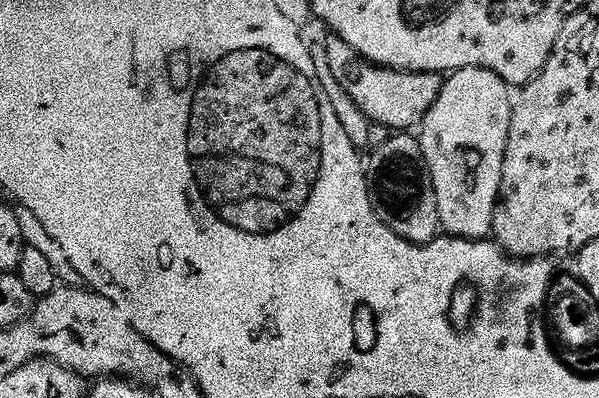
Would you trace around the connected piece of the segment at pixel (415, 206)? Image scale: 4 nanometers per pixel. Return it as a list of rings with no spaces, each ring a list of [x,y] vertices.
[[[397,132],[382,146],[372,147],[373,155],[365,162],[367,192],[371,196],[373,210],[403,240],[424,244],[432,242],[439,234],[437,220],[437,201],[433,191],[433,182],[423,163],[425,157],[421,143],[412,133]]]

